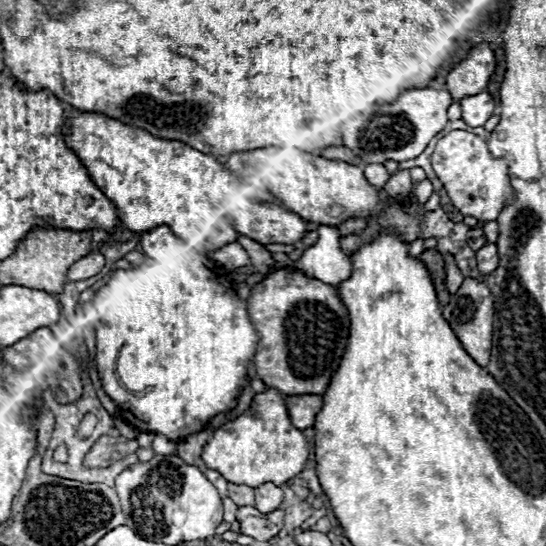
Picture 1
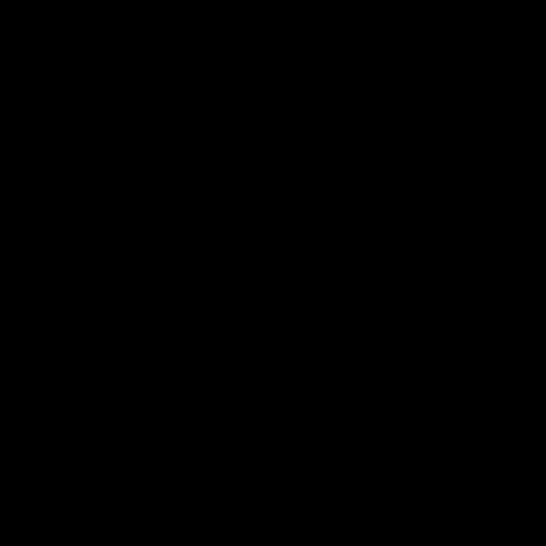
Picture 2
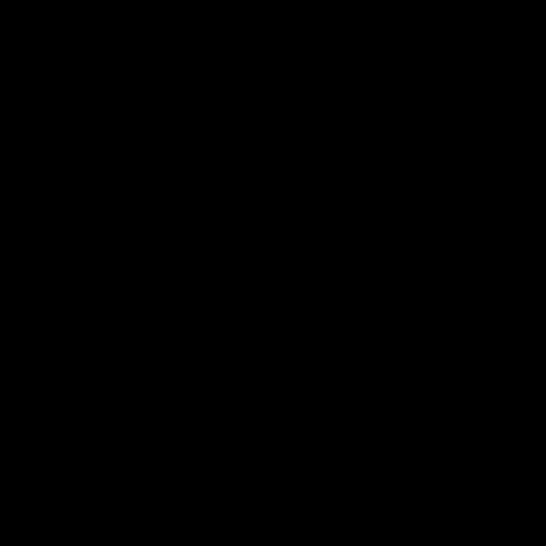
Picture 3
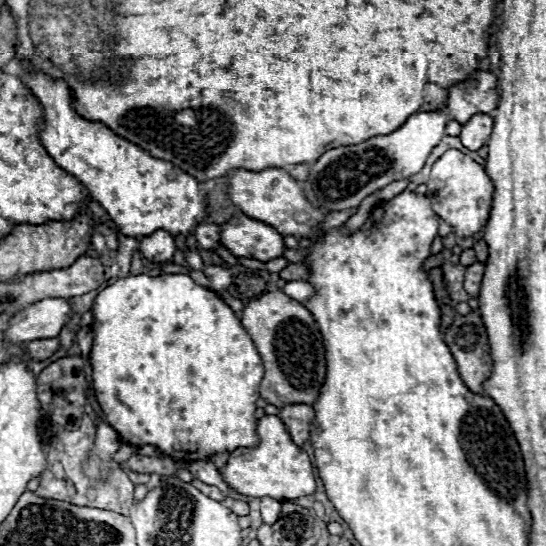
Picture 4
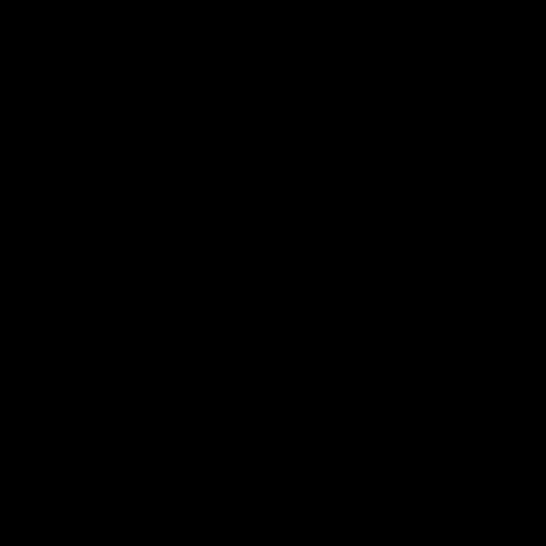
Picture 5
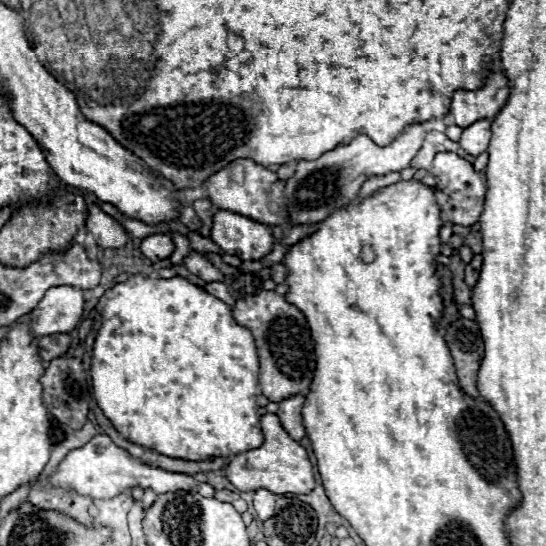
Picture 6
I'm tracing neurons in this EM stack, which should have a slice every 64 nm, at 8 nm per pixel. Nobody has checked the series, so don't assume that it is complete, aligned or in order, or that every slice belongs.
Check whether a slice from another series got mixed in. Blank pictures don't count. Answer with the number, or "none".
none

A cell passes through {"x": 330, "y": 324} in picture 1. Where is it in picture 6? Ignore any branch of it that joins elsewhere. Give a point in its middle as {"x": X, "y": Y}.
{"x": 285, "y": 345}

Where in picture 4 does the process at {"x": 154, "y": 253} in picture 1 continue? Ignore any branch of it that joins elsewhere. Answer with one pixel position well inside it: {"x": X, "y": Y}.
{"x": 160, "y": 247}

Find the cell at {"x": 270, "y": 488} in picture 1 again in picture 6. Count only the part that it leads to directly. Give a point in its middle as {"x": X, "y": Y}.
{"x": 265, "y": 502}

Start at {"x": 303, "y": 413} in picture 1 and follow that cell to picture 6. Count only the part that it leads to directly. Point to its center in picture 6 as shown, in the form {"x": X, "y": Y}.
{"x": 289, "y": 411}

